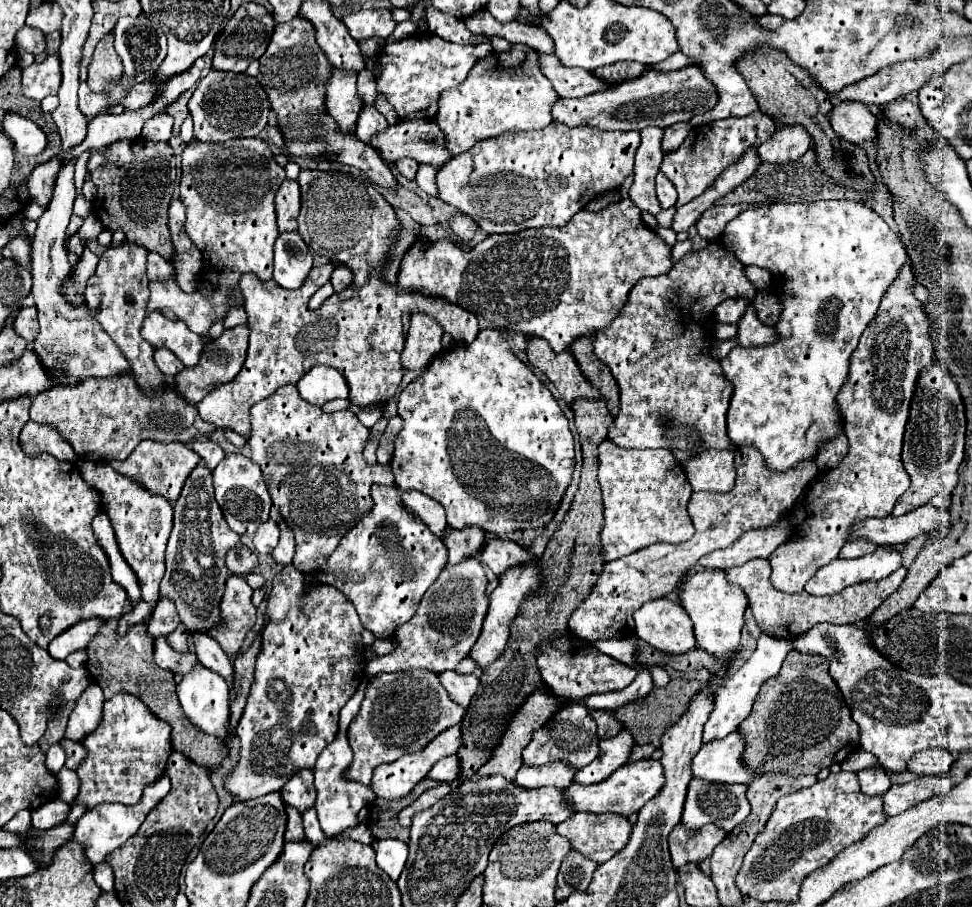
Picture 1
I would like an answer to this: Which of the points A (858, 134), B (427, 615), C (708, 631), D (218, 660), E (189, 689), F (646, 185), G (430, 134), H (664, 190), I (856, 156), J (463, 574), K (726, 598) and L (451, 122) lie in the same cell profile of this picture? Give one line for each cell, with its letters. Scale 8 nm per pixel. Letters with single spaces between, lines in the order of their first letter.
A
B J
C K
D
E
F
G
H
I
L

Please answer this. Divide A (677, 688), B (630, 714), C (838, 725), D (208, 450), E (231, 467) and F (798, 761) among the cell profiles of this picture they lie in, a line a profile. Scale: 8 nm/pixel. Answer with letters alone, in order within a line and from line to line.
A B
C F
D
E

